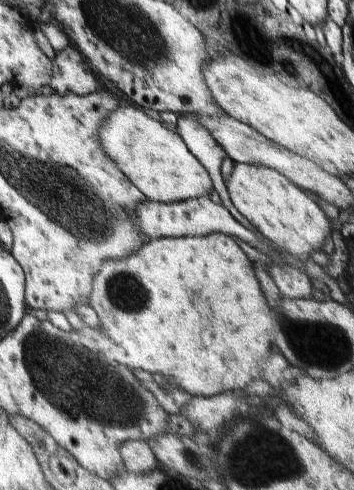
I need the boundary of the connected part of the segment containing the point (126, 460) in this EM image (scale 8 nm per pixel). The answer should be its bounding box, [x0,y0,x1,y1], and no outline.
[118,440,160,474]

